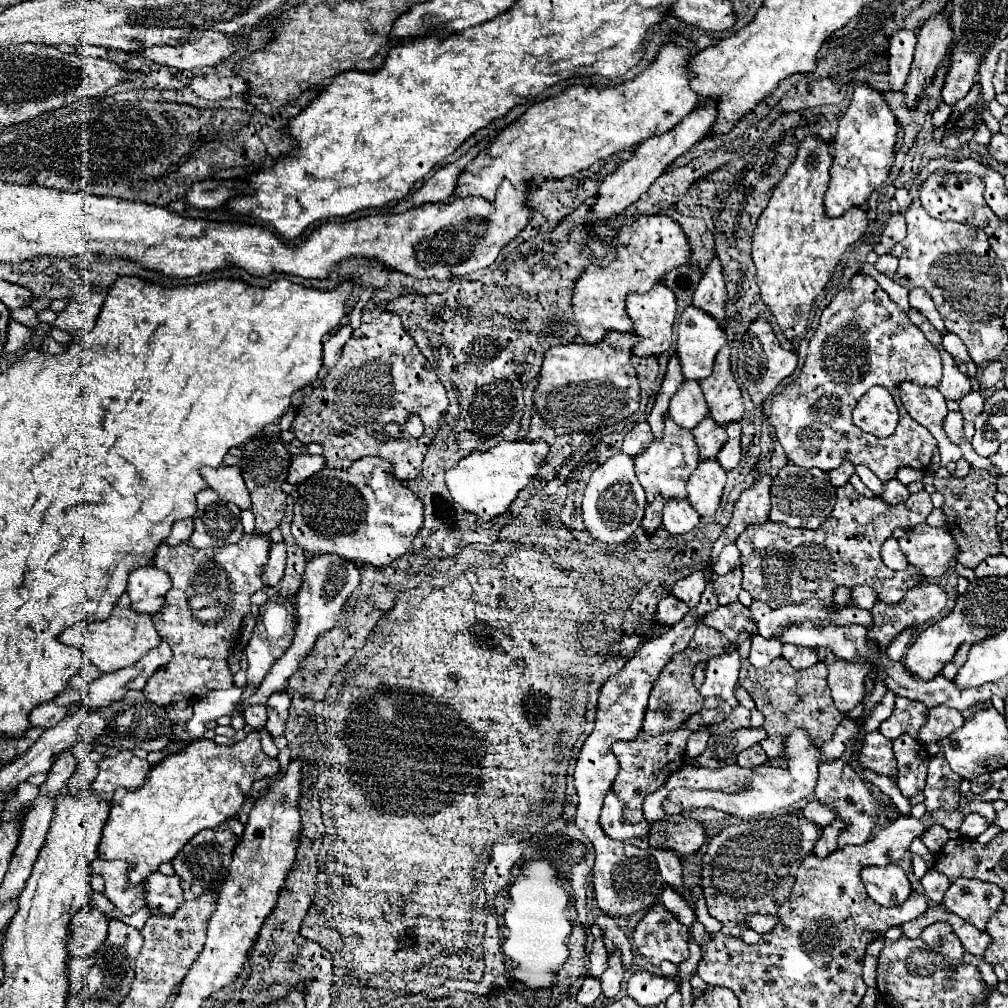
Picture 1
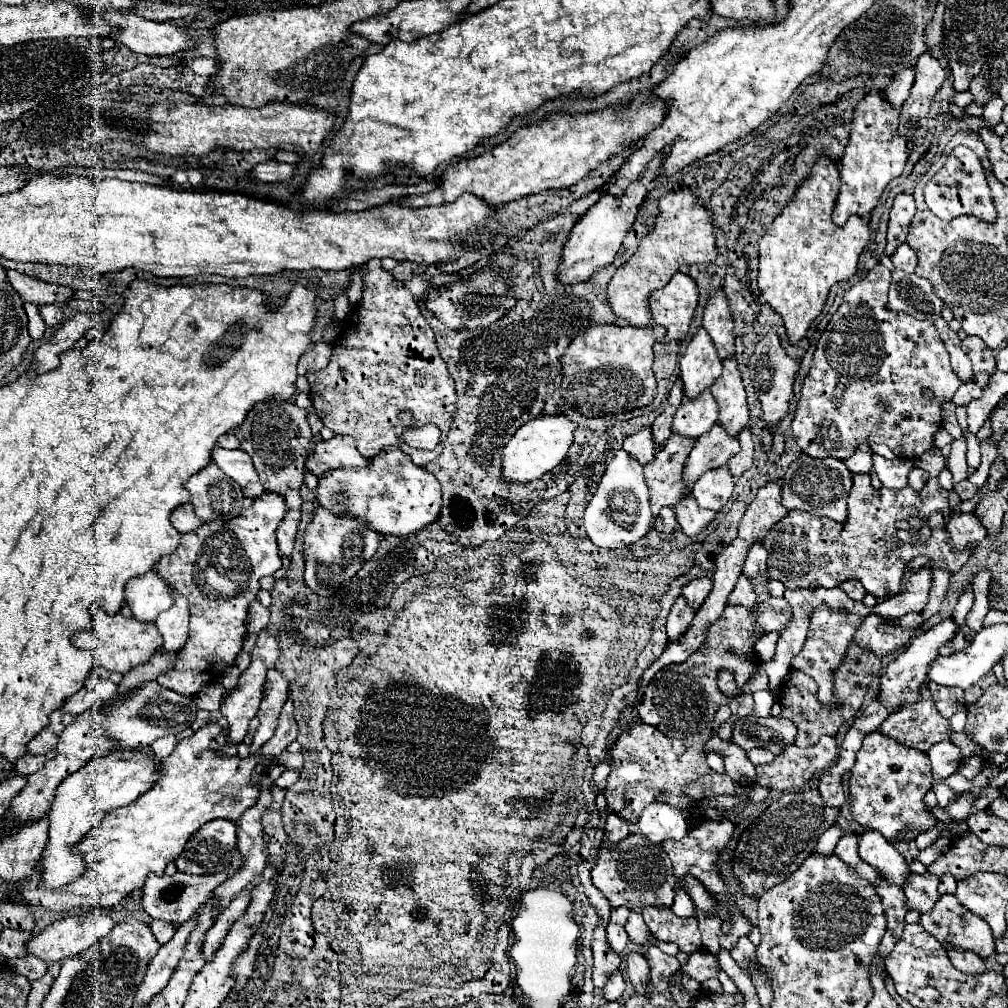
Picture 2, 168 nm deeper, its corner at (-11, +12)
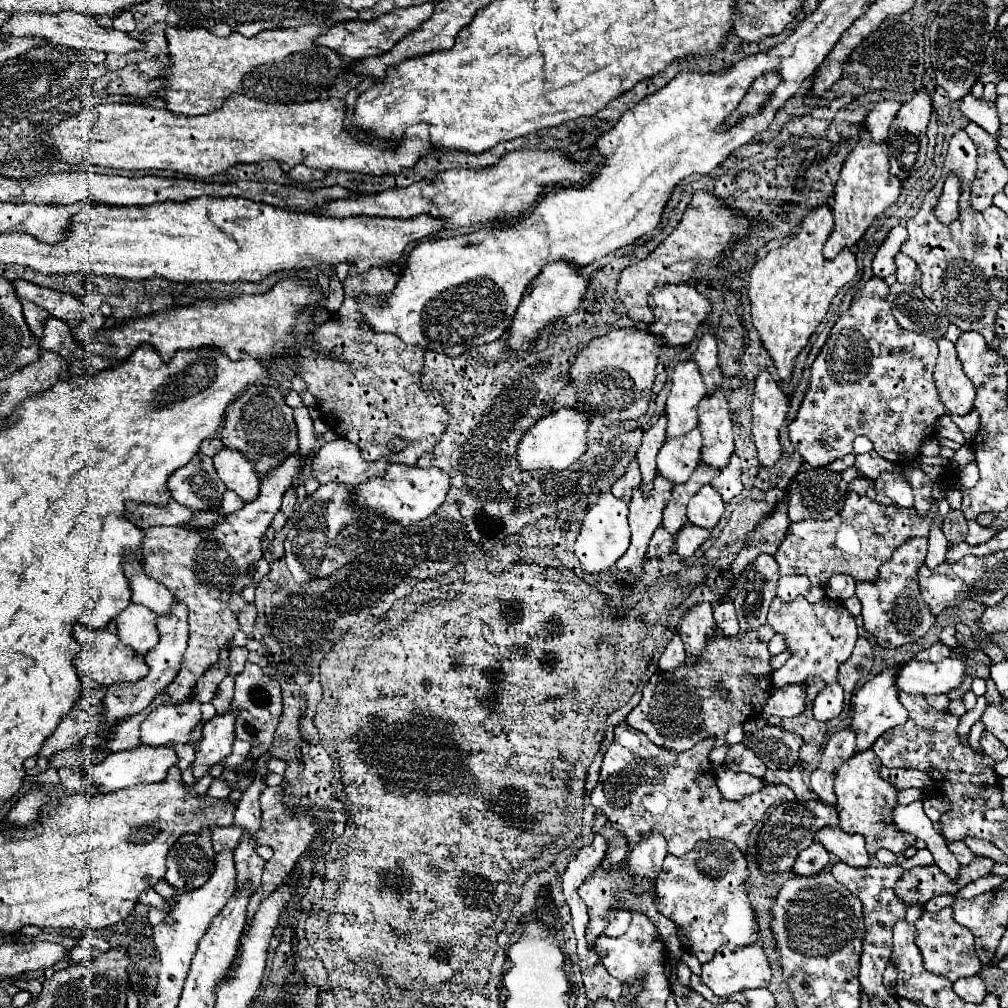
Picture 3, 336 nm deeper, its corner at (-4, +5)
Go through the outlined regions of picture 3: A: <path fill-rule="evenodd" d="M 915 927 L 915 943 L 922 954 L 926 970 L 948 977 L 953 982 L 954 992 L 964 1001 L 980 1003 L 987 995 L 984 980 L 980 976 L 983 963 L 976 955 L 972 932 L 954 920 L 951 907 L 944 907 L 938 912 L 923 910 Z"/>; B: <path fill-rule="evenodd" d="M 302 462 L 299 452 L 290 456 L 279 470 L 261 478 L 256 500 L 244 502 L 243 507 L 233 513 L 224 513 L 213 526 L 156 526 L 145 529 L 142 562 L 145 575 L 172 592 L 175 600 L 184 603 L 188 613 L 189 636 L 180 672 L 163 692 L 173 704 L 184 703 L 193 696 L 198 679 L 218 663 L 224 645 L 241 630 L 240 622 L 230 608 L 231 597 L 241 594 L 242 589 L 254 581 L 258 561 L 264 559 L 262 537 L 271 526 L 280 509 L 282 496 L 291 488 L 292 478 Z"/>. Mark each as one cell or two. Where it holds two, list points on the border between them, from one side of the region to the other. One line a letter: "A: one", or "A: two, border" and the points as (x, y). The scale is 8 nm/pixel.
A: two, border (979, 975), (965, 976), (952, 981)
B: one

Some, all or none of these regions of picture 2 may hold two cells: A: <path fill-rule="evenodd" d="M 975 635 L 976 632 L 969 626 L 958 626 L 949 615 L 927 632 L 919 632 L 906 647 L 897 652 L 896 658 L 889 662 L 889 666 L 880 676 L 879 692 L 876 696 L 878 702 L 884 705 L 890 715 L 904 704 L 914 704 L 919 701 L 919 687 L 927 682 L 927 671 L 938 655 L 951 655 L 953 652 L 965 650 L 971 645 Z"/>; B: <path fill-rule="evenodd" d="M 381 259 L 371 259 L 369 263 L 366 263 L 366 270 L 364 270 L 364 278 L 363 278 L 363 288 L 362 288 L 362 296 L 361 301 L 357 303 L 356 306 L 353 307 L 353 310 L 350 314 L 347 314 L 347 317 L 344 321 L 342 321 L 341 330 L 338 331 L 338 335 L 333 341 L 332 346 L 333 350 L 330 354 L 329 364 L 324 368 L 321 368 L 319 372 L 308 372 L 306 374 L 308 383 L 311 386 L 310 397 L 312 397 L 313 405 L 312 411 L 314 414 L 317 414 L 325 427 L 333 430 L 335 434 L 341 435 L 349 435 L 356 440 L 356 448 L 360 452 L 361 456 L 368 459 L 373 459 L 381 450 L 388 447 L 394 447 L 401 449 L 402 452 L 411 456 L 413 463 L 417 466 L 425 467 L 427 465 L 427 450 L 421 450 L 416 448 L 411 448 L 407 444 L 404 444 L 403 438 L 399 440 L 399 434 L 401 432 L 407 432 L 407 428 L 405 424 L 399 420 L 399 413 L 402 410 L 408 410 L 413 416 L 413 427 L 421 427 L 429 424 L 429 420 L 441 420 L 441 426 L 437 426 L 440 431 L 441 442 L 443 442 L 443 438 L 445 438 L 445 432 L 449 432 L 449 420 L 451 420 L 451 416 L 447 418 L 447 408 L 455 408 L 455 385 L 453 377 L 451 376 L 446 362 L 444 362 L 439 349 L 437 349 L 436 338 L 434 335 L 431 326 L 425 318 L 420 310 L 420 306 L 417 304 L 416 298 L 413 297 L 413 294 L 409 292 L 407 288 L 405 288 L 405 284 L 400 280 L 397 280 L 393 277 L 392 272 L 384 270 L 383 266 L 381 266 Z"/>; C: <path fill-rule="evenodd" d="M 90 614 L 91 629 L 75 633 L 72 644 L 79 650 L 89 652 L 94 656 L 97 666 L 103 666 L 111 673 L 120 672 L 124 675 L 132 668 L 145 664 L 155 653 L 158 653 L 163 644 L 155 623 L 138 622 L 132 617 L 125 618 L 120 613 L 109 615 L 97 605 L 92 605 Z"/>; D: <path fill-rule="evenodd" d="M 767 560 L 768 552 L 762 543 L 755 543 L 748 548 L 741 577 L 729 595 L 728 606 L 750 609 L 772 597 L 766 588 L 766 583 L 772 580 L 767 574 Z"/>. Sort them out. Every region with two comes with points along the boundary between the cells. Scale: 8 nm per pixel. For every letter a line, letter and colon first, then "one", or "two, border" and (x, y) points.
A: two, border (960, 627), (950, 640), (937, 651), (938, 654)
B: one
C: one
D: two, border (742, 572), (749, 580), (750, 586), (754, 591), (756, 603)

